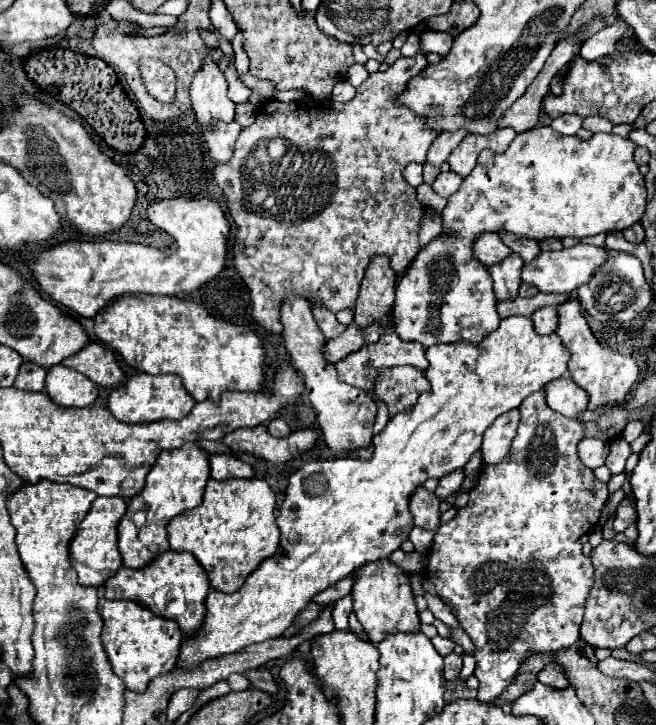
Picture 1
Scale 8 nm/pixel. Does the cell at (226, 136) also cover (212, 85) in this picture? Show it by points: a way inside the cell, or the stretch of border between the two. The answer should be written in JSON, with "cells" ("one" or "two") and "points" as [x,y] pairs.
{"cells":"two","points":[[199,125],[202,125],[203,127],[207,128],[213,128],[215,123],[230,123],[234,121]]}

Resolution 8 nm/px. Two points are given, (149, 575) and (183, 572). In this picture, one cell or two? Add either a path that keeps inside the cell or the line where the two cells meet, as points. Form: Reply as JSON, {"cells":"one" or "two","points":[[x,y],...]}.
{"cells":"one","points":[[171,577],[179,579]]}

